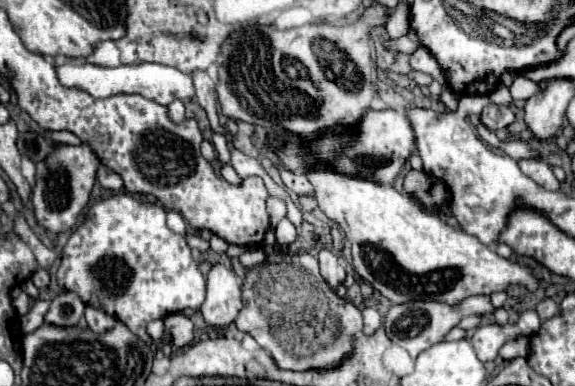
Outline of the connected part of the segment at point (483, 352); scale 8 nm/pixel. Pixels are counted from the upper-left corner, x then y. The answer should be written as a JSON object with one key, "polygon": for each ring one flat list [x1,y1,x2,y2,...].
{"polygon":[[482,325,476,329,474,337,470,339,470,345,476,349,476,355,482,363,486,361,494,361,498,357,498,349,512,337,518,335,518,327,516,325,506,325,506,327,498,327,494,325]]}

